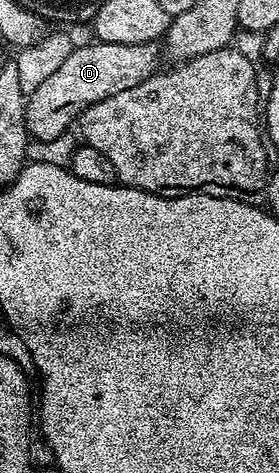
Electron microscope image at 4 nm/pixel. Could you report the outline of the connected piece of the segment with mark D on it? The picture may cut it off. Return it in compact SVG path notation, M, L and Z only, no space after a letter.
M119 42L92 43L74 47L63 66L27 96L25 126L33 140L55 139L68 133L86 108L103 102L103 98L111 98L111 94L131 90L131 86L139 86L139 82L147 82L147 78L157 75L157 63L163 60L163 48L157 42L135 46L123 46Z

